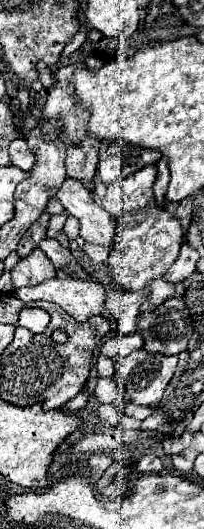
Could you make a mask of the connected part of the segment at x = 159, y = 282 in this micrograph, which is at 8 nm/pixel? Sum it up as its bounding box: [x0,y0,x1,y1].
[109,166,183,312]

